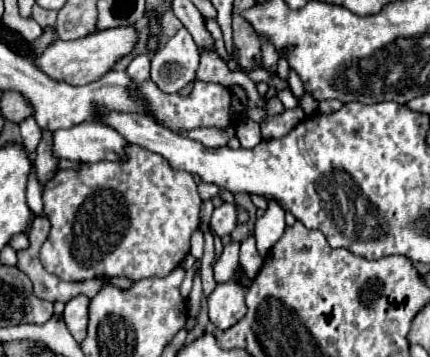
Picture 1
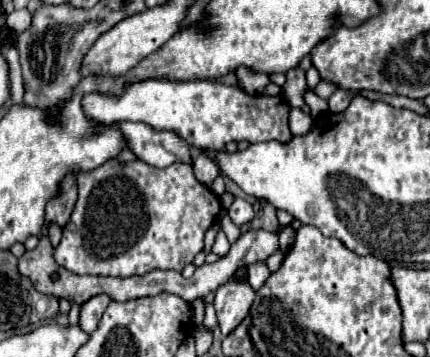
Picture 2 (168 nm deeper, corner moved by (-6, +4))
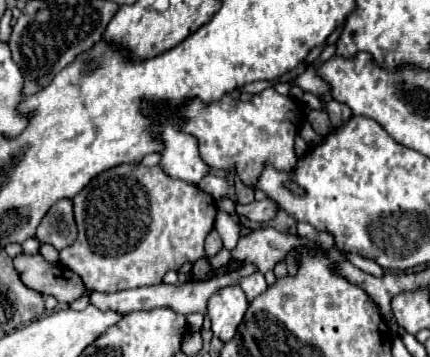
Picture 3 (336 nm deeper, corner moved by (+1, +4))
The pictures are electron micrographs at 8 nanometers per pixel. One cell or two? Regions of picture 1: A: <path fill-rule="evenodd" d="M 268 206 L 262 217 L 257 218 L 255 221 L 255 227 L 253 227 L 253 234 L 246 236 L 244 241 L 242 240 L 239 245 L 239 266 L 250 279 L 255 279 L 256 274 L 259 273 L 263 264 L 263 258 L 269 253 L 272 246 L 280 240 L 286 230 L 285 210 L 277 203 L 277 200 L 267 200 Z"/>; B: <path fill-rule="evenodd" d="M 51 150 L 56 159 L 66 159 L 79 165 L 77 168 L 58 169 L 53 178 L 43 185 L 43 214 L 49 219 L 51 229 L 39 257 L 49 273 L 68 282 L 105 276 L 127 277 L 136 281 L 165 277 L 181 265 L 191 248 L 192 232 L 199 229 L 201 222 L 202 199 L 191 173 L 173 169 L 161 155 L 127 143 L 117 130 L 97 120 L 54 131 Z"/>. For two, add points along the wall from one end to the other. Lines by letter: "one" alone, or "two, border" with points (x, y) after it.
A: two, border (253, 233), (256, 252), (262, 258)
B: two, border (127, 143), (118, 160), (102, 159), (79, 164)

